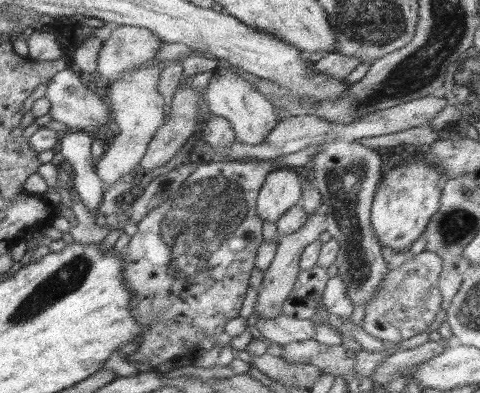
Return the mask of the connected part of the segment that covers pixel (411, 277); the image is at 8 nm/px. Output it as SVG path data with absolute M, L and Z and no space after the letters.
M425 250L416 255L408 254L406 262L400 268L391 268L384 276L372 300L365 306L361 327L372 338L390 344L398 344L402 340L425 333L441 310L443 298L438 288L441 271L442 262L436 252Z

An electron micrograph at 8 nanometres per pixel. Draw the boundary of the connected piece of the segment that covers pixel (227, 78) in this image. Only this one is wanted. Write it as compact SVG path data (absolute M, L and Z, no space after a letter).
M217 66L214 73L205 88L205 99L211 114L226 118L235 132L235 139L242 144L260 144L280 120L274 106L252 83L242 79L232 69Z

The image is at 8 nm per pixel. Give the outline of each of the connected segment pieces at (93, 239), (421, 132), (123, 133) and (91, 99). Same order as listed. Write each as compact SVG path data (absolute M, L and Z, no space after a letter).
M74 195L72 201L72 213L78 219L76 226L71 226L66 218L56 217L53 227L62 233L69 233L74 242L78 244L99 245L108 235L108 228L100 228L95 222L95 212L88 211L84 204Z
M425 124L423 126L408 128L408 130L401 130L400 132L382 134L382 136L359 138L356 141L377 151L379 148L395 147L398 145L429 146L438 139L439 136L431 124Z
M154 62L140 65L138 68L122 73L115 82L106 83L106 88L102 91L106 92L111 100L110 110L120 131L101 156L100 161L96 163L97 175L105 186L120 181L124 174L136 174L139 171L138 164L147 151L149 142L164 124L164 97L156 89L160 84L161 70L160 65Z
M71 69L61 70L49 80L45 97L51 104L49 113L52 119L63 122L70 130L98 130L100 126L110 122L109 112L100 97L100 92L93 86L84 85L79 75Z

